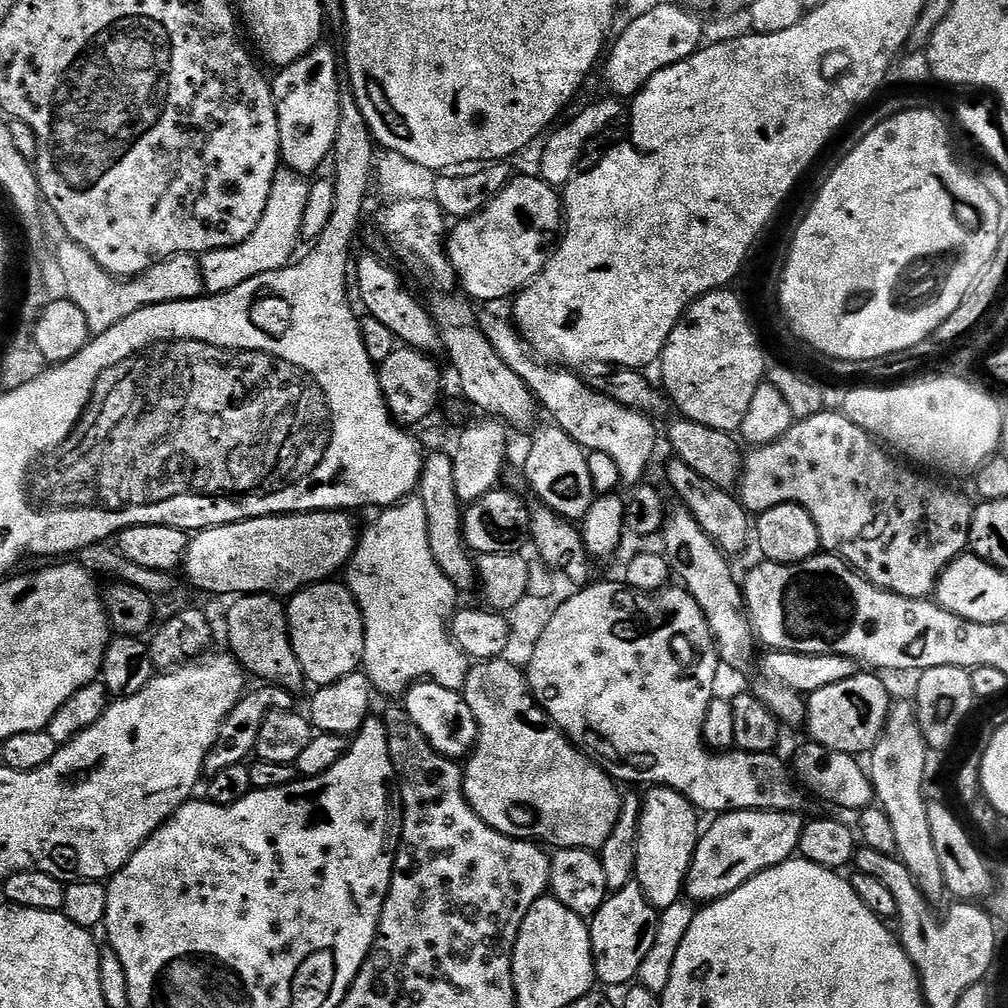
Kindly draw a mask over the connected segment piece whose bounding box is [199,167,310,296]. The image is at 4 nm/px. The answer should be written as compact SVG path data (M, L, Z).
M281 167L272 183L270 198L266 202L262 222L258 222L258 230L254 230L254 234L250 234L250 238L246 238L246 242L238 246L219 248L216 252L205 252L199 257L202 282L207 295L221 296L223 292L242 286L242 282L250 282L250 278L258 278L258 274L287 268L293 263L297 255L296 243L301 243L302 240L302 213L306 210L309 187L309 181L305 177Z

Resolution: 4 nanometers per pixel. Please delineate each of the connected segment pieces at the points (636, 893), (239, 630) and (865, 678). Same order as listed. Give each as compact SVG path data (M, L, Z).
M627 884L609 895L590 920L594 970L601 985L628 986L639 977L642 962L646 962L646 954L650 954L650 946L654 946L654 938L658 938L659 921L660 912L649 902L646 894L642 894L639 884Z
M247 593L237 597L226 616L226 636L231 655L249 675L256 675L266 684L296 694L306 681L288 632L287 611L277 597L267 593Z
M864 670L846 678L846 682L834 682L834 686L826 686L826 690L818 690L807 697L806 729L808 728L809 734L812 735L809 736L811 743L853 754L861 754L860 752L864 751L867 753L875 748L884 732L884 723L888 720L890 707L888 688L876 676L879 675Z

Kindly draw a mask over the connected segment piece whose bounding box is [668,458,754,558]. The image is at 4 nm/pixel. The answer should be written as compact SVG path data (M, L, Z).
M675 458L669 461L668 482L680 499L677 501L687 508L690 514L694 514L698 526L702 526L702 530L718 545L720 551L729 557L735 558L739 552L746 551L748 540L750 544L753 539L754 528L750 523L750 513L741 506L739 499L729 489L714 486L714 482L694 474L694 470L686 466L686 462Z

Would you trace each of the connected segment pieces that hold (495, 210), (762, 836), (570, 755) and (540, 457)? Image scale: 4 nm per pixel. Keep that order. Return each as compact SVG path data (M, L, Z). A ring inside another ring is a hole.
M536 174L513 175L508 185L481 212L457 219L451 225L446 237L448 260L456 271L456 278L462 292L464 288L463 295L469 301L504 300L507 296L512 298L523 292L532 281L538 279L547 264L550 249L557 243L563 220L564 205L561 193L557 189Z
M725 812L717 815L712 825L703 829L702 835L696 841L694 858L690 862L686 896L689 901L711 902L720 900L726 894L738 890L750 878L762 874L767 868L778 866L782 862L793 859L800 847L800 839L804 833L805 817L800 812Z
M508 658L498 660L481 660L473 663L468 669L468 677L462 689L464 701L470 706L470 710L476 719L476 747L472 749L467 757L466 763L462 768L462 783L464 785L464 798L468 801L471 808L494 830L498 830L507 836L514 836L517 840L532 840L543 842L545 845L553 844L553 849L561 848L587 848L589 850L598 850L610 838L610 830L614 830L614 822L618 822L620 813L620 802L622 792L619 792L617 781L613 780L607 772L604 772L591 760L584 755L559 728L555 727L551 718L548 717L544 707L536 700L535 696L528 691L528 677L525 669L516 664L511 664Z
M547 426L532 440L528 448L528 457L524 460L524 476L532 483L532 488L540 496L553 492L550 507L556 515L568 522L579 521L590 510L594 499L592 492L592 468L588 465L589 457L570 434L560 428ZM564 496L568 496L564 500Z

